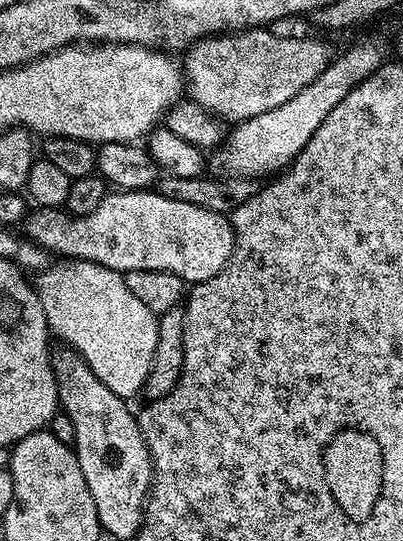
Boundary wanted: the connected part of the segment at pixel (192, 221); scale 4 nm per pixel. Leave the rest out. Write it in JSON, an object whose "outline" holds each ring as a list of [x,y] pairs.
{"outline":[[[149,189],[106,192],[103,203],[91,215],[75,217],[64,208],[34,208],[25,214],[23,233],[63,259],[99,263],[122,275],[131,271],[171,271],[186,283],[219,275],[233,254],[233,223],[226,214],[179,203],[179,199],[167,199]]]}

